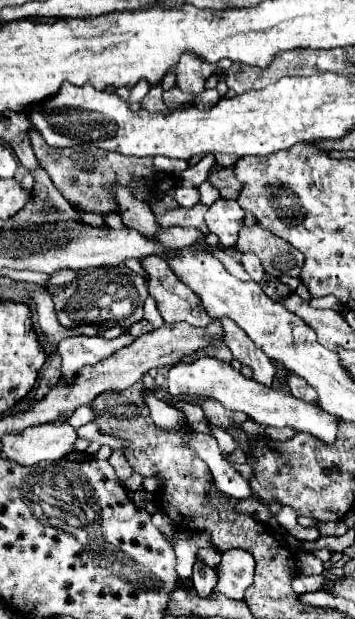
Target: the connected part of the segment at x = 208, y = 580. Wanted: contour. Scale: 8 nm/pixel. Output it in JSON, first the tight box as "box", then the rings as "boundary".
{"box":[193,562,217,598],"boundary":[[[197,562],[195,564],[195,570],[193,570],[193,586],[195,586],[197,594],[201,598],[209,596],[213,592],[215,584],[217,584],[217,572],[213,568],[203,566],[201,562]]]}

